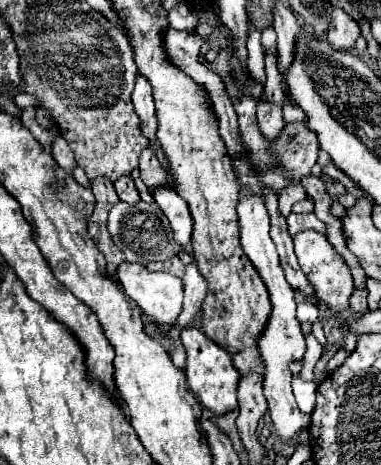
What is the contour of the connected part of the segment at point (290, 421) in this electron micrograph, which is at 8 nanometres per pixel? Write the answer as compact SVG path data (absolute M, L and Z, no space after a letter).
M240 190L240 204L238 204L238 218L240 218L240 244L254 268L258 270L260 278L264 280L268 294L270 294L270 316L262 330L262 334L256 338L262 364L264 364L264 396L268 400L268 412L274 424L274 430L282 444L292 444L294 434L310 424L310 414L302 414L296 406L294 394L292 394L292 372L288 370L290 362L298 360L306 352L306 340L300 330L300 322L296 320L296 302L294 302L294 290L284 278L282 266L278 262L278 252L274 250L274 242L270 238L270 218L264 206L262 198L254 198L250 190Z

